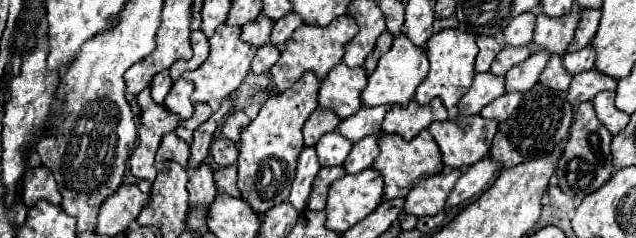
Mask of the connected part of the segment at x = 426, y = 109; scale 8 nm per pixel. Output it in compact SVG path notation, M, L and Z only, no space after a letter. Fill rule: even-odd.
M432 99L428 105L412 101L408 107L390 107L384 117L384 133L400 133L404 139L414 139L422 129L428 129L432 121L444 121L448 117L446 107L440 99Z

